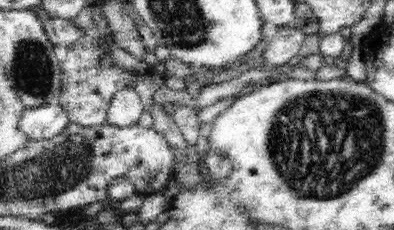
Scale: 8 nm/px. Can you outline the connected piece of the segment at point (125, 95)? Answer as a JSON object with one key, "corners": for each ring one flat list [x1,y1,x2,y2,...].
{"corners":[[120,90,110,101,107,122,112,126,134,126,142,116,142,108,142,98,136,90]]}

